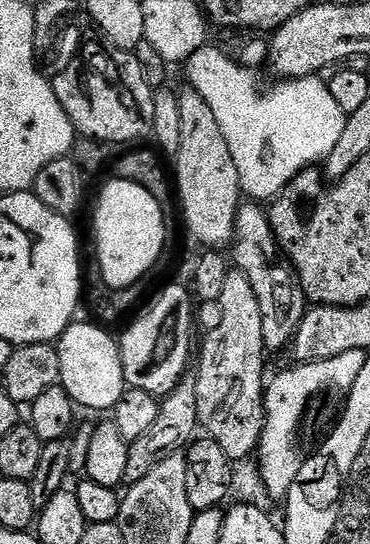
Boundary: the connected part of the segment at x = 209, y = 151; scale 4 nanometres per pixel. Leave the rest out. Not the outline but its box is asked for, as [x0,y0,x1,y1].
[174,86,242,250]

